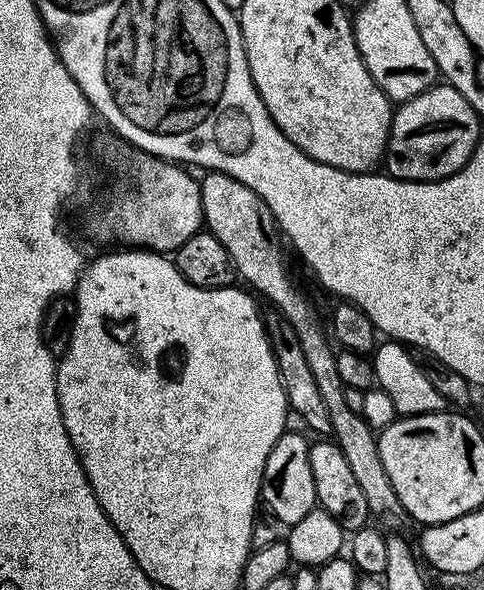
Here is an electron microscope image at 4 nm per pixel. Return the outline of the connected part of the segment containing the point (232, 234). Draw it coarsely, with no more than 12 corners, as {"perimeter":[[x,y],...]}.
{"perimeter":[[200,179],[204,229],[278,310],[370,515],[403,511],[377,434],[351,412],[330,331],[289,275],[273,213],[247,184]]}

